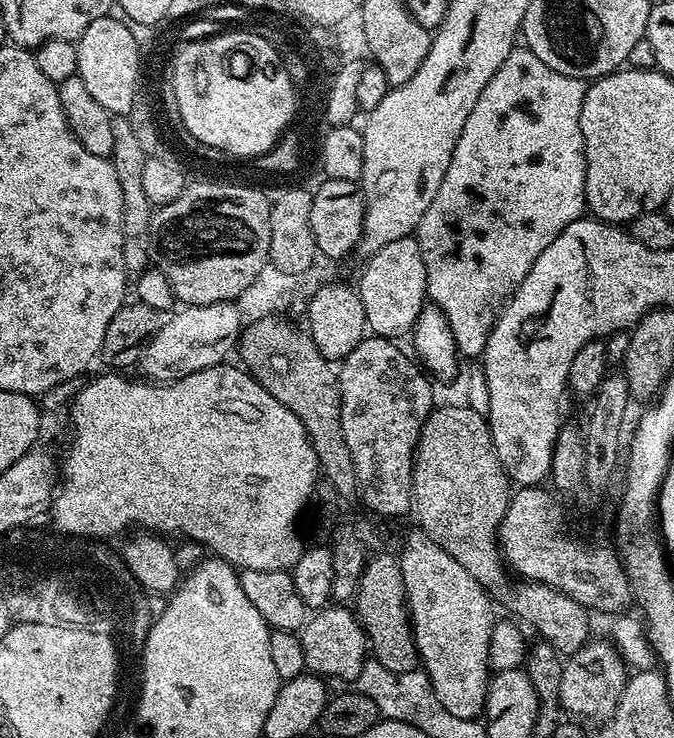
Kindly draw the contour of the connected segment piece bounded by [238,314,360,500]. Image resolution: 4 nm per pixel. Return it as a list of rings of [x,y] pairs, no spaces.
[[[273,314],[262,317],[261,320],[249,323],[243,329],[238,339],[238,356],[242,361],[243,367],[251,372],[259,384],[270,394],[274,394],[274,398],[278,398],[278,402],[282,402],[282,406],[286,406],[293,412],[302,422],[302,426],[306,430],[314,452],[320,462],[321,473],[327,480],[329,487],[333,488],[337,497],[346,500],[359,495],[360,485],[358,482],[356,470],[354,468],[354,460],[346,439],[342,434],[342,421],[340,394],[339,394],[339,378],[337,369],[334,367],[333,361],[328,360],[318,350],[318,346],[314,346],[311,336],[303,327],[295,328],[288,321],[283,320],[284,316]]]

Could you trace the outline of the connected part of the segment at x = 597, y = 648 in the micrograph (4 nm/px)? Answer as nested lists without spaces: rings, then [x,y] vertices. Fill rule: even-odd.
[[[589,638],[577,652],[563,661],[563,666],[562,686],[560,687],[561,709],[567,715],[568,712],[572,715],[569,717],[579,718],[581,721],[611,721],[630,675],[630,668],[625,664],[611,639]],[[576,716],[581,716],[581,718]]]

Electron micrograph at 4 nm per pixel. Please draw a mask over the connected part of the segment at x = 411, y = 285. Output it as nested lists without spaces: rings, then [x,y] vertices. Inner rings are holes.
[[[415,235],[398,238],[398,242],[386,242],[386,246],[363,263],[358,291],[362,298],[362,310],[366,310],[368,332],[380,337],[407,337],[428,300],[426,262],[422,262],[422,250]]]

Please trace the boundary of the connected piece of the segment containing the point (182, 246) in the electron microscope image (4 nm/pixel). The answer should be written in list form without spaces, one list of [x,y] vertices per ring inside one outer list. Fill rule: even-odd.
[[[201,179],[199,182],[189,183],[182,194],[174,198],[174,202],[159,205],[153,211],[150,222],[150,260],[154,267],[166,274],[166,282],[170,282],[173,297],[181,305],[236,302],[258,272],[270,263],[268,255],[272,211],[265,207],[263,194],[256,186],[251,191],[244,191]]]

